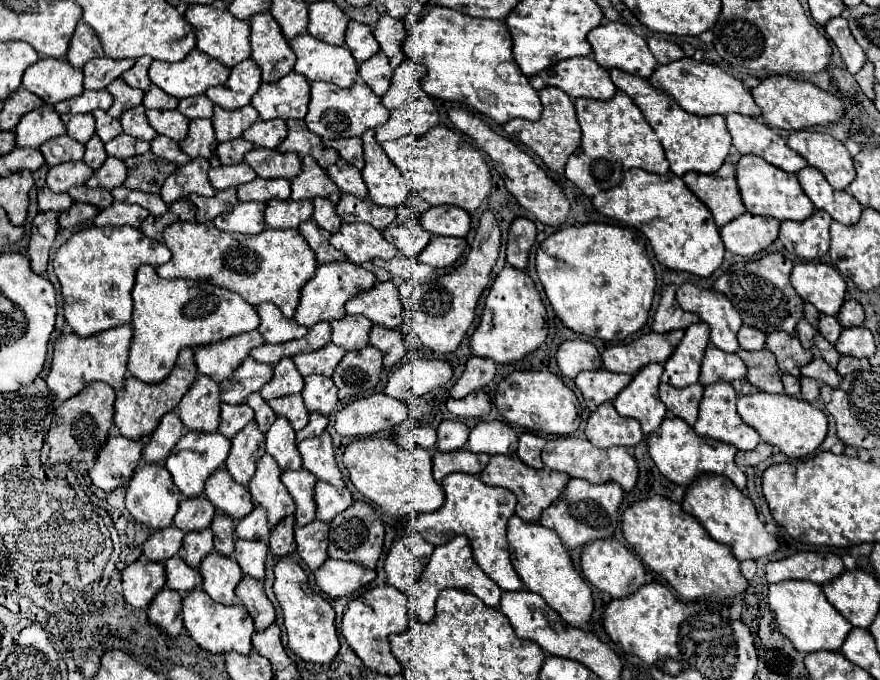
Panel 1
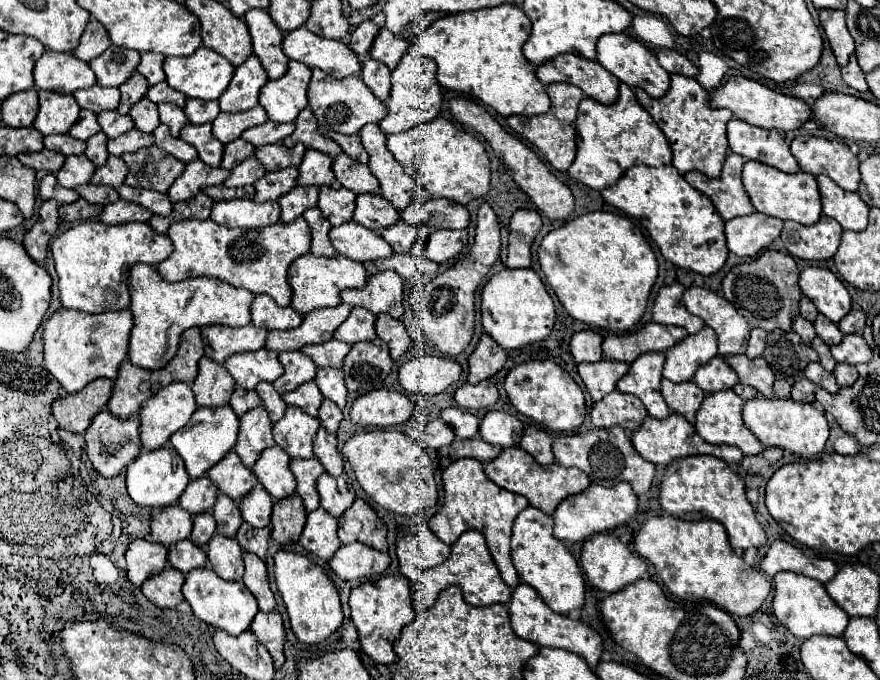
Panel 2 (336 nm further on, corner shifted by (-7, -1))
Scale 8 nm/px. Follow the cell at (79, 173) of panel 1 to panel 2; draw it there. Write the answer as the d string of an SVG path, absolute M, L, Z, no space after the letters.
M67 156L63 168L55 174L59 184L65 188L75 188L87 184L95 172L95 164L85 156Z

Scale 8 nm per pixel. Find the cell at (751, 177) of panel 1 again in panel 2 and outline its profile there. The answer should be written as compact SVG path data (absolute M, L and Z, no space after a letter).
M747 162L743 166L743 184L757 212L763 212L767 216L775 216L781 220L793 220L803 226L815 224L821 216L821 196L817 190L817 180L811 174L805 174L805 172L785 174L761 162Z

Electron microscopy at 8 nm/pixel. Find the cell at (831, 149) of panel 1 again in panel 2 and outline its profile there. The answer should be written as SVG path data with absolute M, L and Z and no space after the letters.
M797 136L791 142L791 154L803 172L813 176L825 174L843 190L857 190L861 182L859 160L841 140Z

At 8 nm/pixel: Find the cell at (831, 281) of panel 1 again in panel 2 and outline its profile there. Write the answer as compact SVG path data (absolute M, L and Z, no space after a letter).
M803 268L799 276L799 288L817 306L817 310L835 324L851 310L851 296L847 288L827 268Z

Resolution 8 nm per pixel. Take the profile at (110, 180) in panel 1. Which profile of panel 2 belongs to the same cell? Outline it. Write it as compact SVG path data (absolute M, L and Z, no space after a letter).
M109 156L105 166L99 166L91 178L91 184L105 184L105 186L121 186L127 176L127 166L119 156Z

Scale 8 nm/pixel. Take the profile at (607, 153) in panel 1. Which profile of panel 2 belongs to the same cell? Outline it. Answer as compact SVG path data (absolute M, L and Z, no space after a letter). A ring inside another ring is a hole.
M621 84L619 98L605 106L593 98L583 98L577 112L577 156L569 166L569 176L587 184L593 190L603 190L615 184L623 172L635 164L665 166L671 164L671 148L665 134L657 128L649 112L637 102L633 88ZM641 156L641 160L639 160Z

